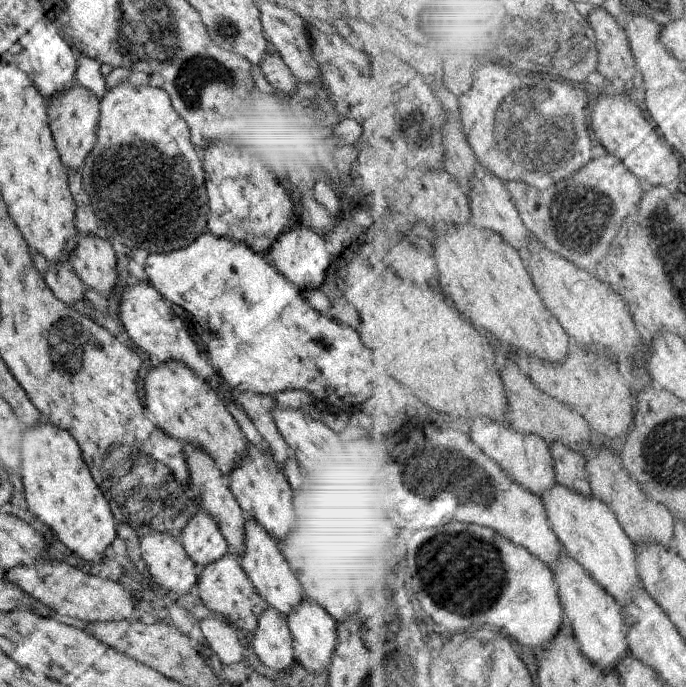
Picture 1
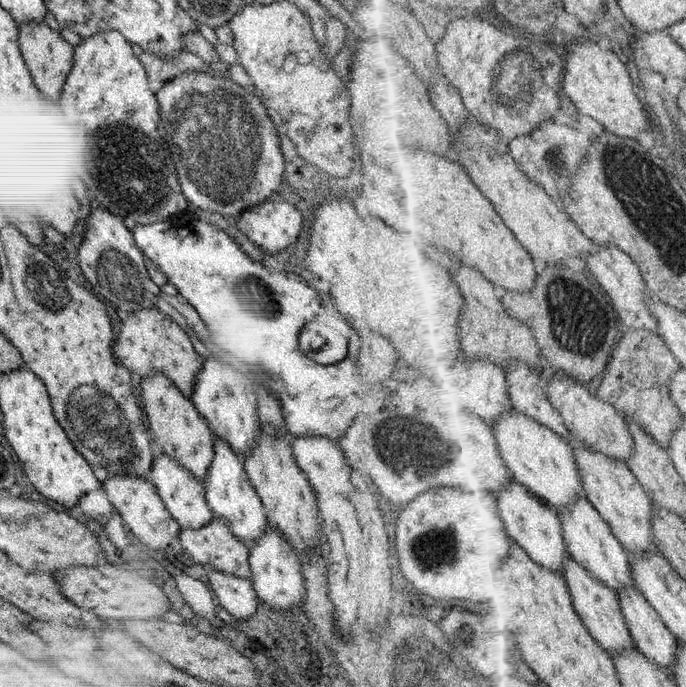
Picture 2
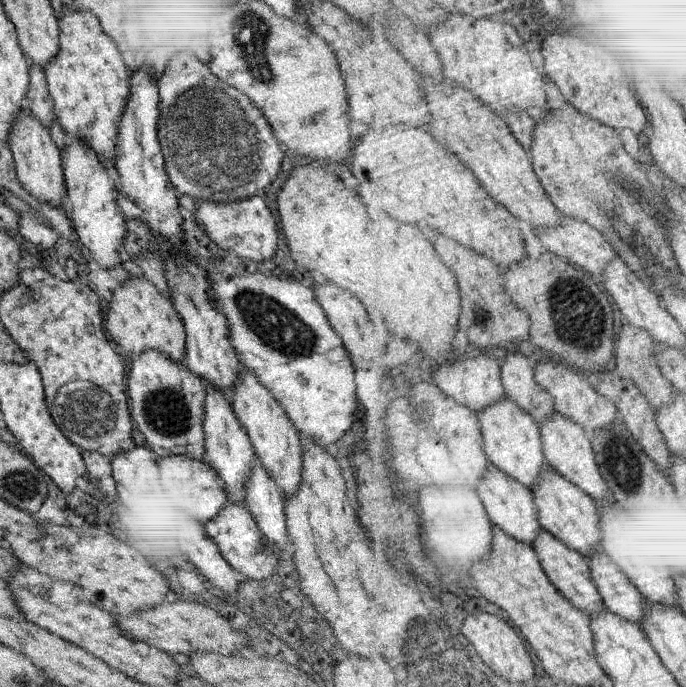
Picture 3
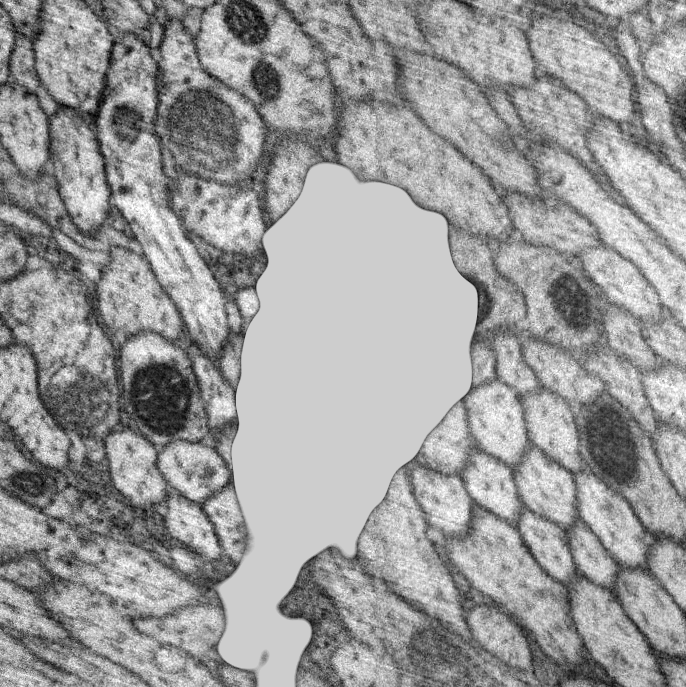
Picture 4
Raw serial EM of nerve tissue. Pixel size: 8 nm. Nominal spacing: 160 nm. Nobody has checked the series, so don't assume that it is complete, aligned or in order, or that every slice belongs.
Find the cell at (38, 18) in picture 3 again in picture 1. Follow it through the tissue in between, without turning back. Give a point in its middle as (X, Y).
(72, 116)

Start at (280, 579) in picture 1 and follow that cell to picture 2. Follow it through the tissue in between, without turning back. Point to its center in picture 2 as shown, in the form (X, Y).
(227, 490)

